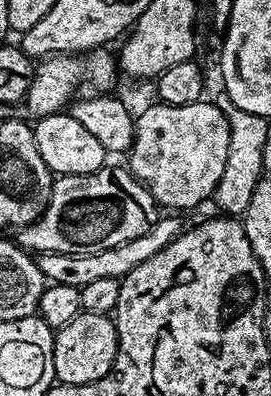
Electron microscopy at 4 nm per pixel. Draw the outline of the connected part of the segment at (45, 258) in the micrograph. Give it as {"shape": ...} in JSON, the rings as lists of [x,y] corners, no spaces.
{"shape":[[[161,217],[151,229],[147,229],[147,233],[143,233],[143,237],[135,237],[135,241],[127,241],[115,249],[103,249],[99,253],[83,253],[82,255],[42,251],[36,256],[36,260],[43,277],[49,283],[81,288],[83,285],[88,285],[90,281],[100,281],[103,277],[115,277],[122,280],[127,273],[131,273],[131,269],[135,269],[135,265],[143,265],[143,261],[155,257],[155,253],[159,253],[159,249],[166,247],[176,235],[181,234],[182,230],[183,223],[179,220]]]}

